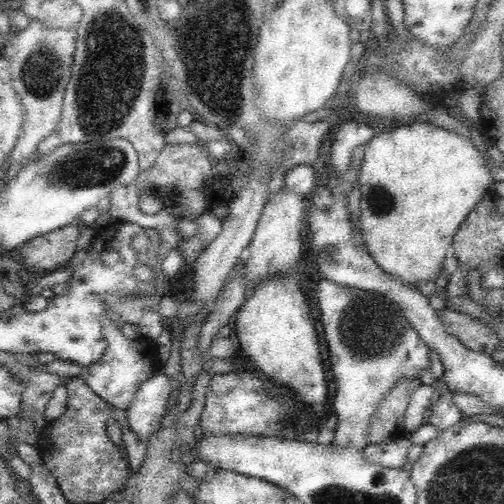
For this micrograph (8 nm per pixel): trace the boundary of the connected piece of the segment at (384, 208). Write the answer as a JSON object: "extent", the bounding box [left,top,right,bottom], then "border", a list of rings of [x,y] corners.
{"extent":[356,124,493,288],"border":[[[411,124],[400,125],[398,128],[387,128],[382,132],[378,132],[366,144],[366,154],[362,162],[362,168],[358,172],[358,180],[361,191],[360,214],[356,230],[362,240],[362,244],[375,259],[376,265],[388,276],[394,280],[416,288],[420,286],[420,282],[428,282],[428,280],[435,280],[440,277],[443,272],[443,263],[446,261],[447,251],[452,250],[454,235],[458,232],[460,225],[468,216],[468,213],[484,198],[484,196],[492,191],[493,184],[493,170],[490,169],[484,161],[484,156],[478,148],[474,146],[472,140],[468,139],[464,134],[457,131],[448,131],[440,126],[434,124]]]}

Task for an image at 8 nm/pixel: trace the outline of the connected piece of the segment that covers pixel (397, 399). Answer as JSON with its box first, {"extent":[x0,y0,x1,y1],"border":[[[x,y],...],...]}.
{"extent":[366,376,421,444],"border":[[[418,376],[402,377],[379,400],[374,416],[369,418],[366,438],[370,444],[387,444],[398,436],[411,394],[421,385]]]}

